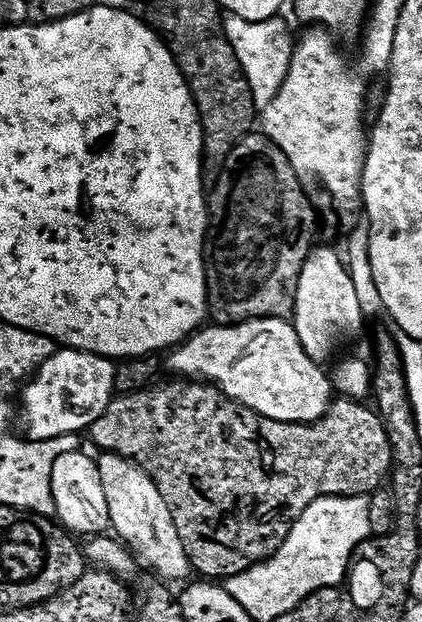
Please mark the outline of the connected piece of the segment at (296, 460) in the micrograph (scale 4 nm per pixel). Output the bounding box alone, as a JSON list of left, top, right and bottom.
[89,379,393,579]

